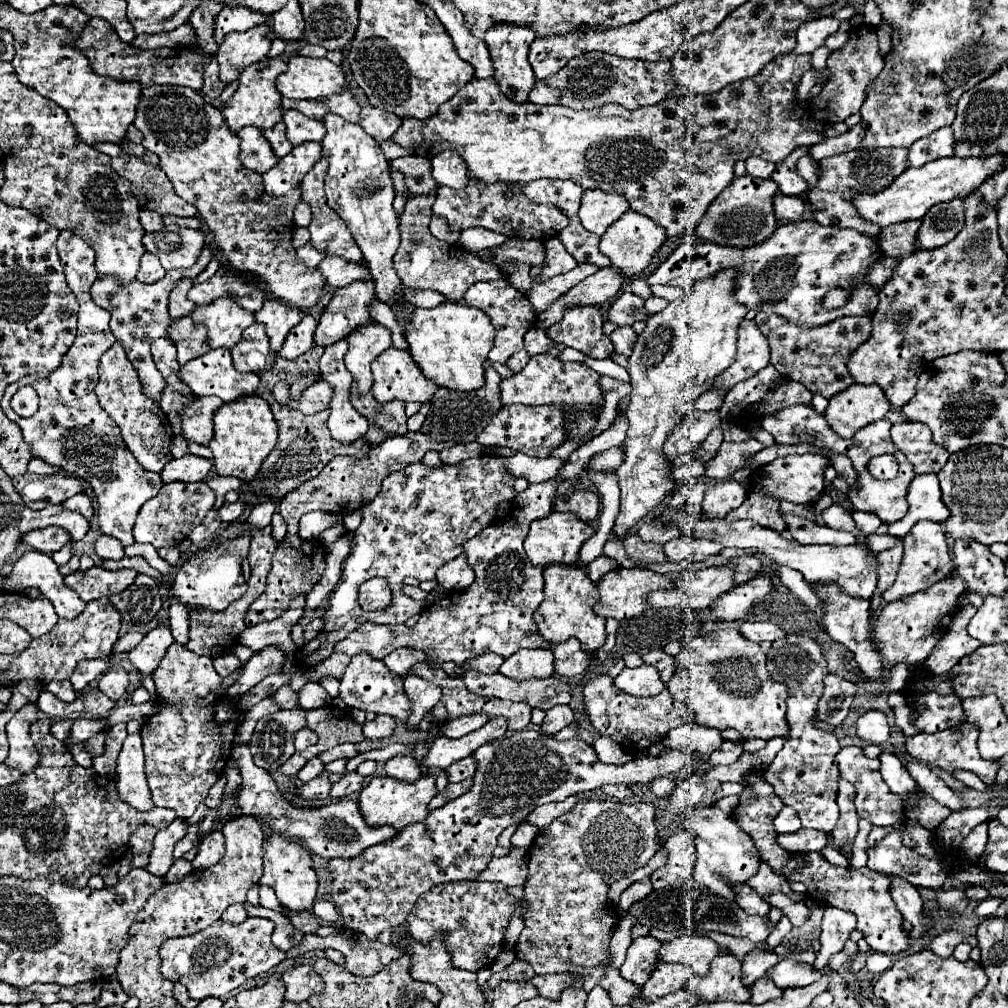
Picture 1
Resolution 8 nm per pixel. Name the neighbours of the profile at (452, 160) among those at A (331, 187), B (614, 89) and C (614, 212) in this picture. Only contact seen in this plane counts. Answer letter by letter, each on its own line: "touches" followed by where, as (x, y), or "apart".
A: apart
B: apart
C: apart

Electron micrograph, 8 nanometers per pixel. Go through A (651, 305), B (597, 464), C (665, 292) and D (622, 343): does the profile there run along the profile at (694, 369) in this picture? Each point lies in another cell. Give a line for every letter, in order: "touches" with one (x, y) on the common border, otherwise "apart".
A: touches (660, 310)
B: touches (622, 460)
C: touches (677, 298)
D: touches (633, 346)

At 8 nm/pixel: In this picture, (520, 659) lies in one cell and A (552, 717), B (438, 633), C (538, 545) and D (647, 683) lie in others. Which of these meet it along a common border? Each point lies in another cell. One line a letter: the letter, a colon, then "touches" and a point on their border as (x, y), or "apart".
A: apart
B: touches (528, 648)
C: apart
D: apart

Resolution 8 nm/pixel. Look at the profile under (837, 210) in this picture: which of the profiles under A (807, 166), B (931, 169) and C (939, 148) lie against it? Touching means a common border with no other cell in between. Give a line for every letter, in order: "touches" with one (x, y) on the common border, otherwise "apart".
A: touches (816, 176)
B: touches (871, 191)
C: touches (906, 158)

